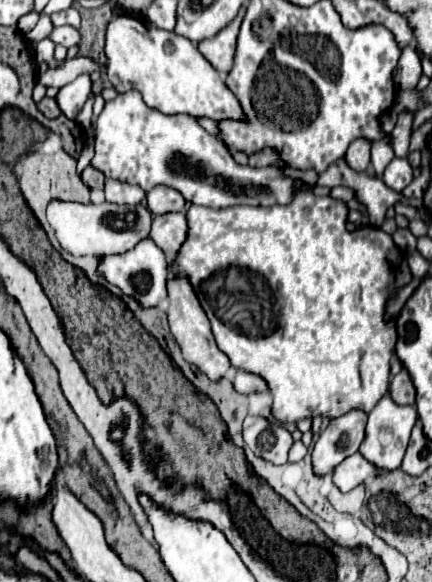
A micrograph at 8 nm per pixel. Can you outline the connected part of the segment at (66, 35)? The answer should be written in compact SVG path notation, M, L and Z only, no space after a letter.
M60 26L60 28L54 28L48 38L54 44L62 44L62 46L70 48L70 46L76 46L80 42L80 32L74 30L72 26Z

